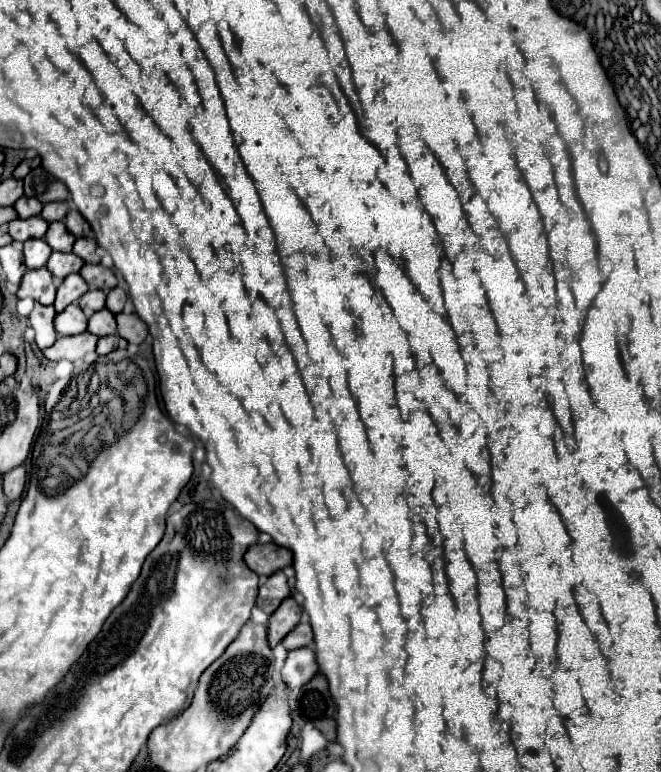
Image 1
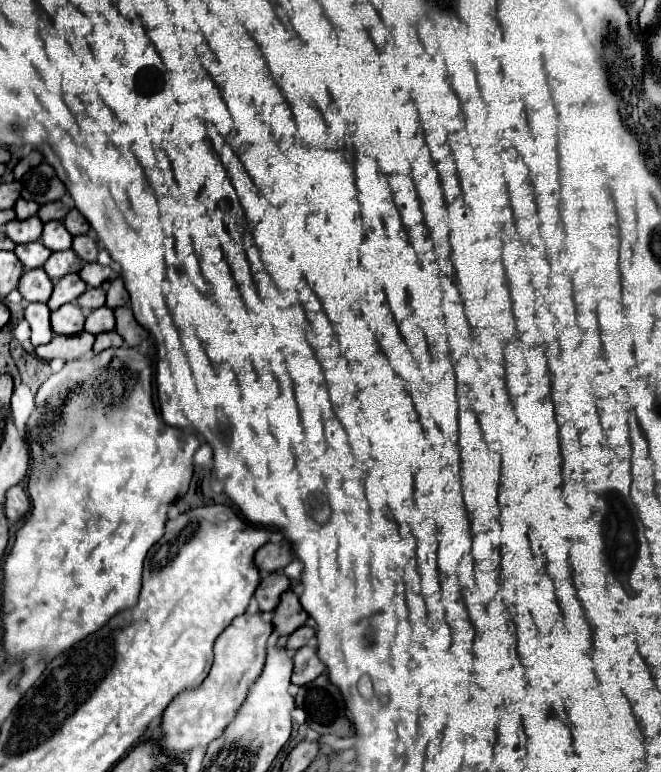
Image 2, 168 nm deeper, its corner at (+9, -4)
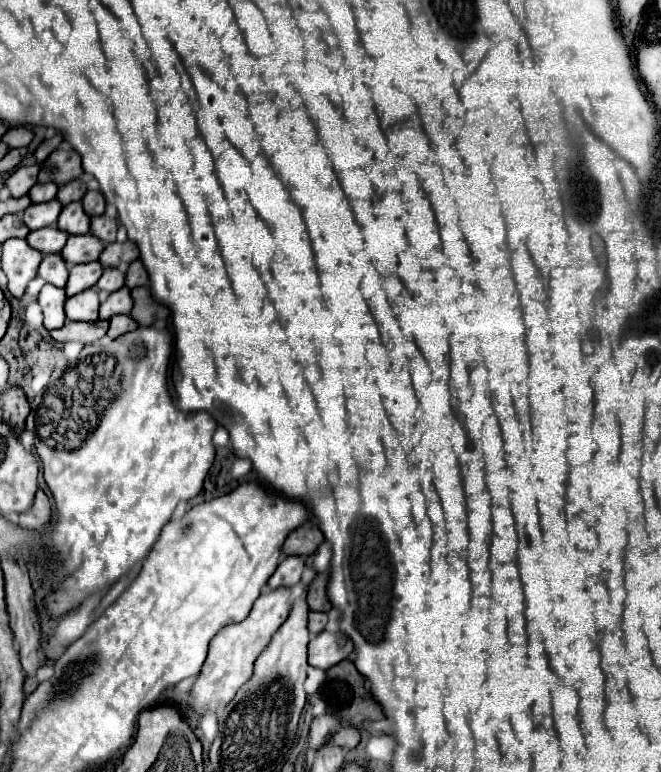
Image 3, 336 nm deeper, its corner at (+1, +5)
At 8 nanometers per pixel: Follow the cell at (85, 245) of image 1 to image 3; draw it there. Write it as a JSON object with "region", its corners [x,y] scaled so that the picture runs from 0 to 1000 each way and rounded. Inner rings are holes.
{"region":[[[160,277],[139,282],[139,303],[148,306],[157,316],[166,316],[175,311],[175,285],[163,282]]]}

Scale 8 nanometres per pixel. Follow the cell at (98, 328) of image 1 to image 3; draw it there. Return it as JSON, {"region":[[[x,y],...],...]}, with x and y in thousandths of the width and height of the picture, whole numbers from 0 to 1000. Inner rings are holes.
{"region":[[[182,373],[179,378],[169,378],[160,391],[151,394],[151,412],[166,415],[175,407],[197,407],[203,396],[203,389],[197,383],[197,373]]]}

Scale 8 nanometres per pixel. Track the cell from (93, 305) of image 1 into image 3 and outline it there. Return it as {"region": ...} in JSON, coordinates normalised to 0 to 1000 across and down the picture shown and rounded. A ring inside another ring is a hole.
{"region":[[[160,347],[154,360],[145,365],[145,373],[148,376],[163,376],[163,378],[175,378],[188,370],[191,365],[191,355],[182,352],[179,347]]]}

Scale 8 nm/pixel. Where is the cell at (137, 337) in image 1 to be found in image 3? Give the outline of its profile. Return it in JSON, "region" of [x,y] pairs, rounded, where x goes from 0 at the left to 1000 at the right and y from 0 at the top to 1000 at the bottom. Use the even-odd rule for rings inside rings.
{"region":[[[221,370],[203,373],[200,386],[203,386],[203,399],[200,399],[203,415],[209,415],[215,422],[230,422],[236,402],[239,402],[239,391],[230,386],[227,373]]]}

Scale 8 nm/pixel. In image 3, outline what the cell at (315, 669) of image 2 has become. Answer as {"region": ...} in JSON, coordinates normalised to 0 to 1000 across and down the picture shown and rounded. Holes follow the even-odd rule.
{"region":[[[484,819],[466,837],[466,858],[478,865],[502,865],[514,855],[523,855],[536,845],[536,832],[523,821],[505,819]]]}

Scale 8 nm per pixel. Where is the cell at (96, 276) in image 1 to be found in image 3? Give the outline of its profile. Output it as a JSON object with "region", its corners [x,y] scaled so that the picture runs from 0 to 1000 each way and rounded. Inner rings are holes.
{"region":[[[169,313],[169,316],[160,316],[160,321],[157,321],[154,332],[151,332],[151,339],[157,342],[157,347],[166,347],[166,345],[180,345],[185,341],[195,342],[182,337],[185,321],[188,321],[189,315],[191,313]]]}

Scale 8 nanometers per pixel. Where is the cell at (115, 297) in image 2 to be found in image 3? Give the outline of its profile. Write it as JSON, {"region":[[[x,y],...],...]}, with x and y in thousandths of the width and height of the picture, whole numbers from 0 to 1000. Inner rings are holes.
{"region":[[[203,337],[191,352],[191,370],[206,373],[206,370],[224,370],[224,352],[212,337]]]}

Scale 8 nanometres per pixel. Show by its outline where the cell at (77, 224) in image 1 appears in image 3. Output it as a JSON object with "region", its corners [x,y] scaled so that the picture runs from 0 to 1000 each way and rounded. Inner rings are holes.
{"region":[[[133,246],[130,254],[124,256],[124,264],[133,280],[151,280],[157,277],[157,269],[160,269],[160,259],[151,246]]]}

